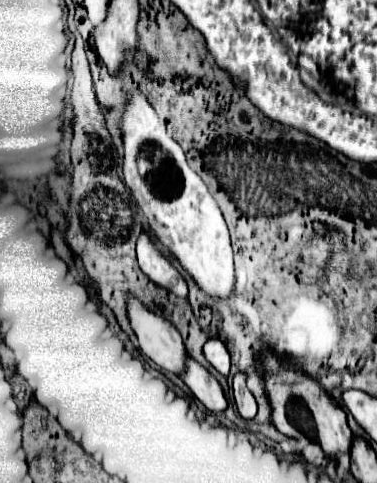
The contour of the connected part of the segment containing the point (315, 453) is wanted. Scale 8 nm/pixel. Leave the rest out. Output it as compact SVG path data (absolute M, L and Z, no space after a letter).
M309 443L301 451L301 459L305 463L311 463L311 465L323 465L325 463L325 455L323 455L323 451L321 451L321 447L317 443Z

